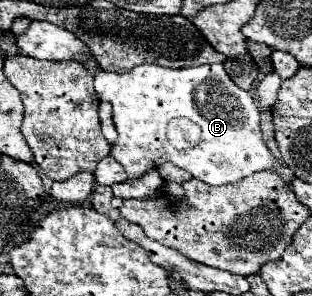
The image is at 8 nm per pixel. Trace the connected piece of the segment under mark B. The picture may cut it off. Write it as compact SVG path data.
M145 63L125 75L97 69L95 91L113 105L119 137L109 155L123 165L129 179L169 161L207 185L227 185L275 165L261 137L257 103L229 79L223 65L165 69Z

